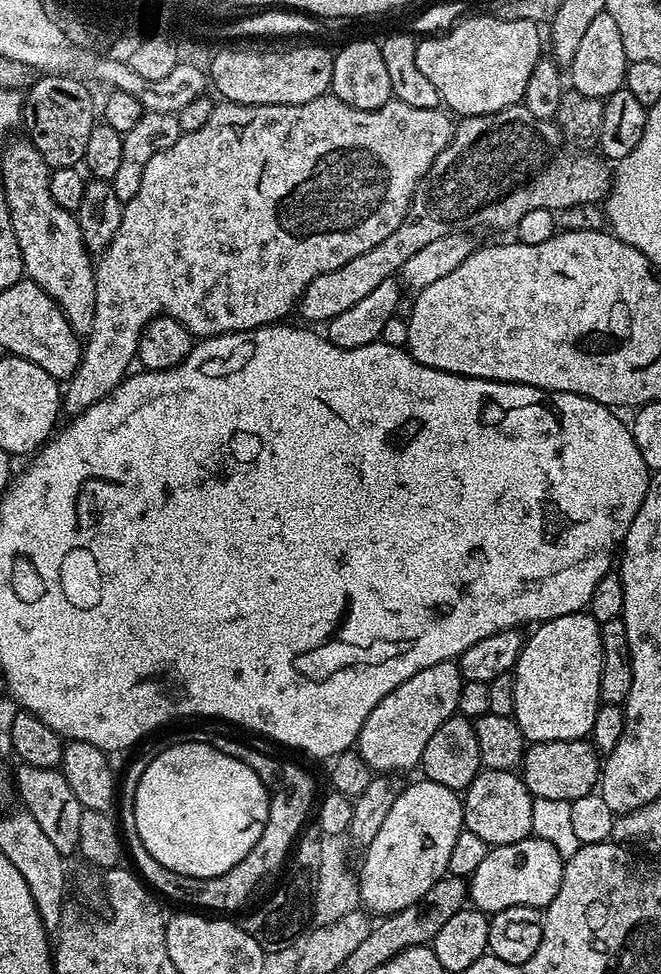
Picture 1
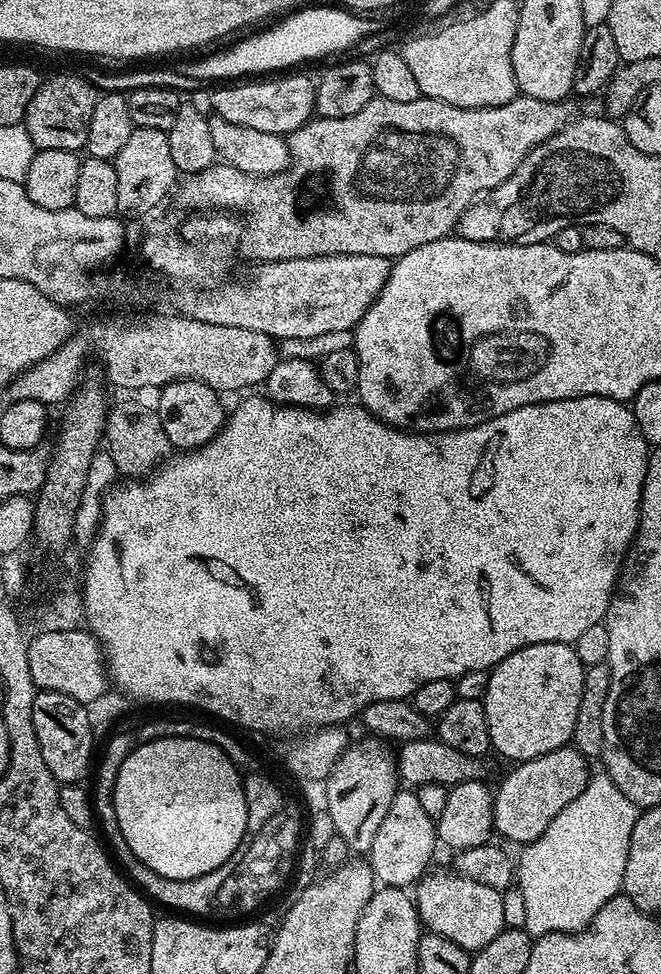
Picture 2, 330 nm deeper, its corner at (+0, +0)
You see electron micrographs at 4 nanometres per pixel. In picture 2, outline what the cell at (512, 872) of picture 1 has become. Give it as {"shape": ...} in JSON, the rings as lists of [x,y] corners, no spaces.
{"shape":[[[429,871],[415,885],[416,912],[420,915],[421,925],[428,932],[450,938],[450,942],[474,954],[482,946],[494,942],[497,934],[504,931],[503,898],[501,892],[490,886],[482,886],[482,882],[466,880],[463,876],[448,872]]]}

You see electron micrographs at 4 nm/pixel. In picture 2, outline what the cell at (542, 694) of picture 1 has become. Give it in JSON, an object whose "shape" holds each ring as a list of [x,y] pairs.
{"shape":[[[557,640],[545,644],[527,644],[491,669],[488,689],[482,701],[486,710],[486,726],[490,726],[491,751],[512,760],[508,762],[519,762],[533,760],[550,750],[565,747],[571,741],[574,722],[578,718],[578,702],[582,702],[584,669],[575,647],[572,644],[560,644]]]}

